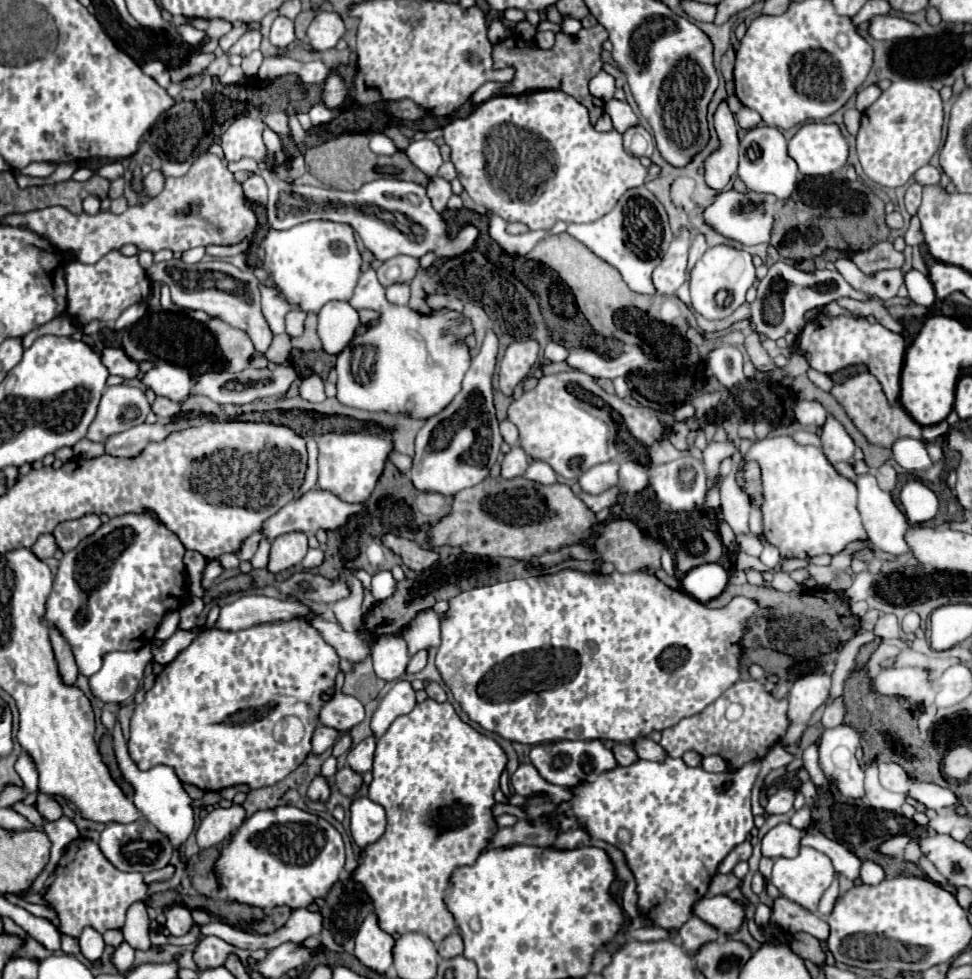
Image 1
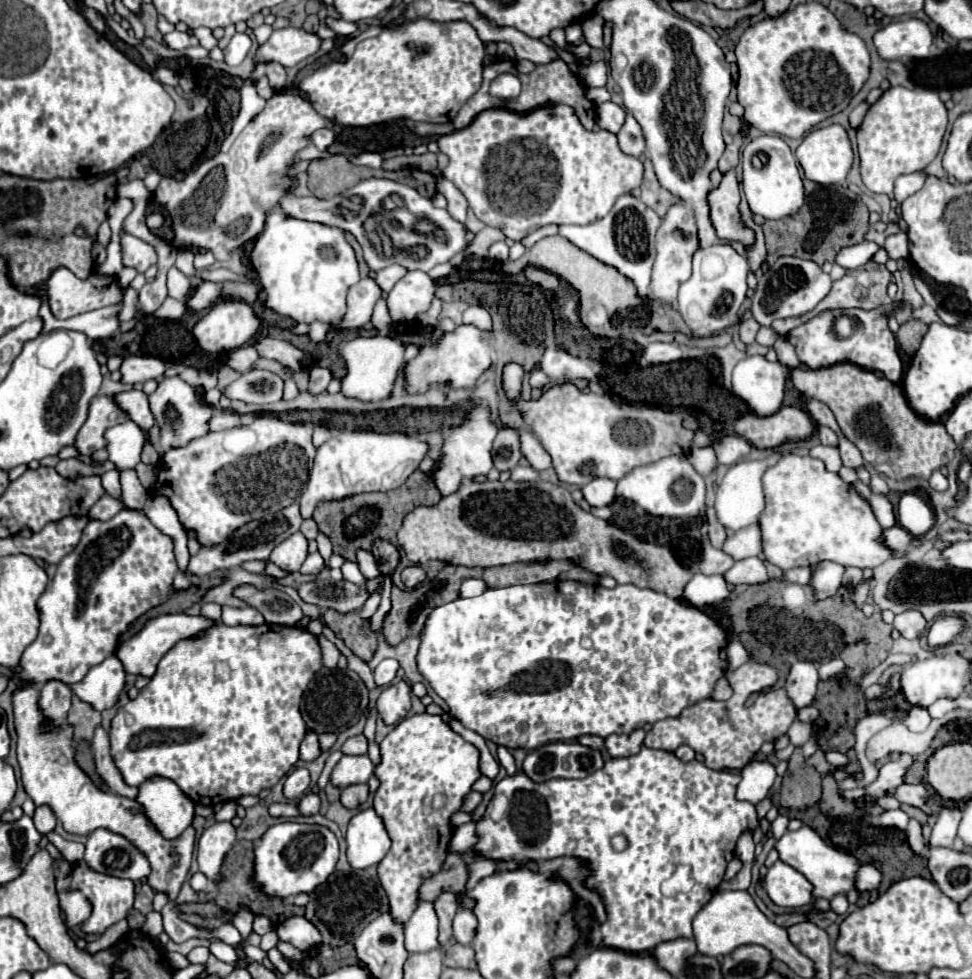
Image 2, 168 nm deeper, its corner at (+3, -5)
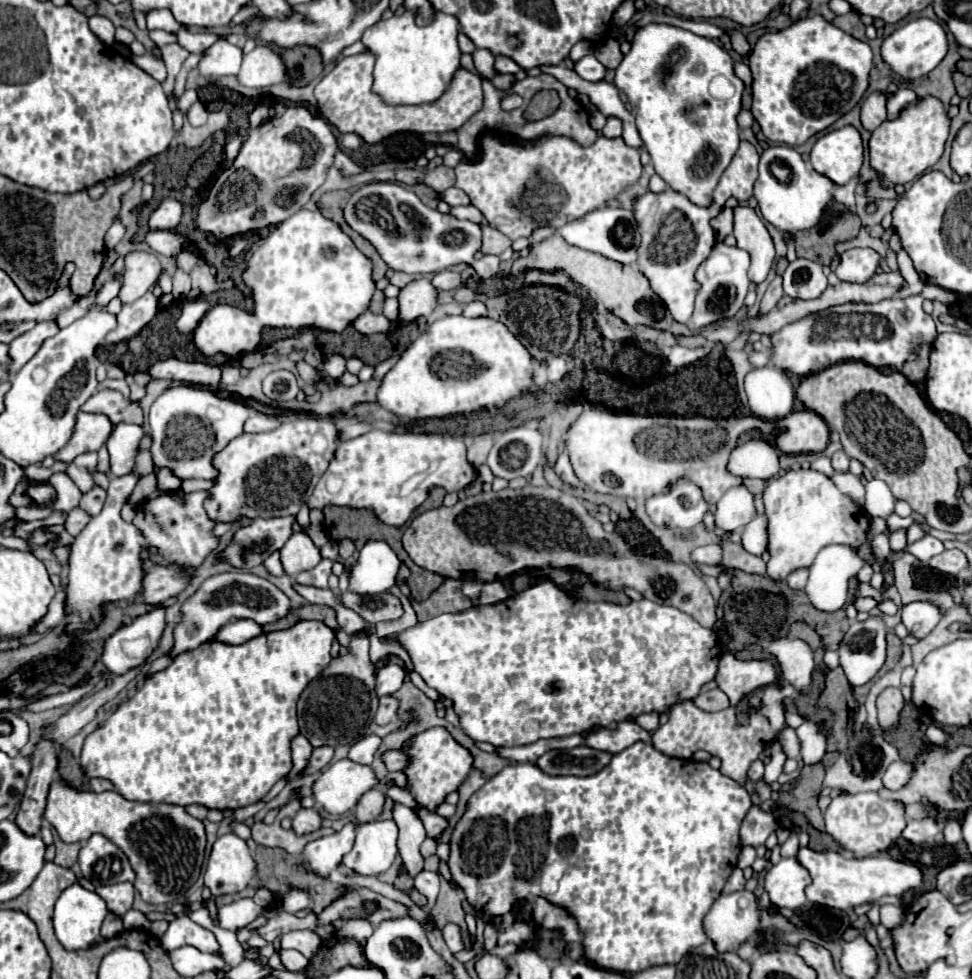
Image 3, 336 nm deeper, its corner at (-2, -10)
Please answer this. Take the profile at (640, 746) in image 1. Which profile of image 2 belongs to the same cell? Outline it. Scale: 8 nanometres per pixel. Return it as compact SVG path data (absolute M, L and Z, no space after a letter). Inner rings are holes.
M637 729L631 735L609 735L605 739L605 745L611 757L631 757L641 751L643 739L645 739L645 731Z

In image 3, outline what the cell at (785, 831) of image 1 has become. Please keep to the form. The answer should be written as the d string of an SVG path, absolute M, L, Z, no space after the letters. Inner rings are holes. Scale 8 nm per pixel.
M800 848L796 858L812 876L812 884L806 888L806 898L814 904L836 910L848 910L864 902L876 902L886 894L902 896L904 892L920 888L922 884L922 870L918 866L900 862L892 856L870 856L858 860L838 852L814 852L810 848Z

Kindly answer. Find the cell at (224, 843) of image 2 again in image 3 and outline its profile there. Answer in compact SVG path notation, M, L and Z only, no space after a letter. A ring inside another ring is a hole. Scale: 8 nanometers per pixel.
M236 834L220 836L208 858L204 872L204 884L212 896L234 894L244 890L256 878L256 860L248 844Z

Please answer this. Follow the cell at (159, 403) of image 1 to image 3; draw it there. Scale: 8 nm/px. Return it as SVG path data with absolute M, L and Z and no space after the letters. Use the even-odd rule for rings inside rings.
M100 390L80 406L82 412L92 412L92 414L104 414L112 420L112 424L118 424L120 420L132 422L132 424L142 424L142 410L136 402L130 402L122 398L120 392L116 390Z

